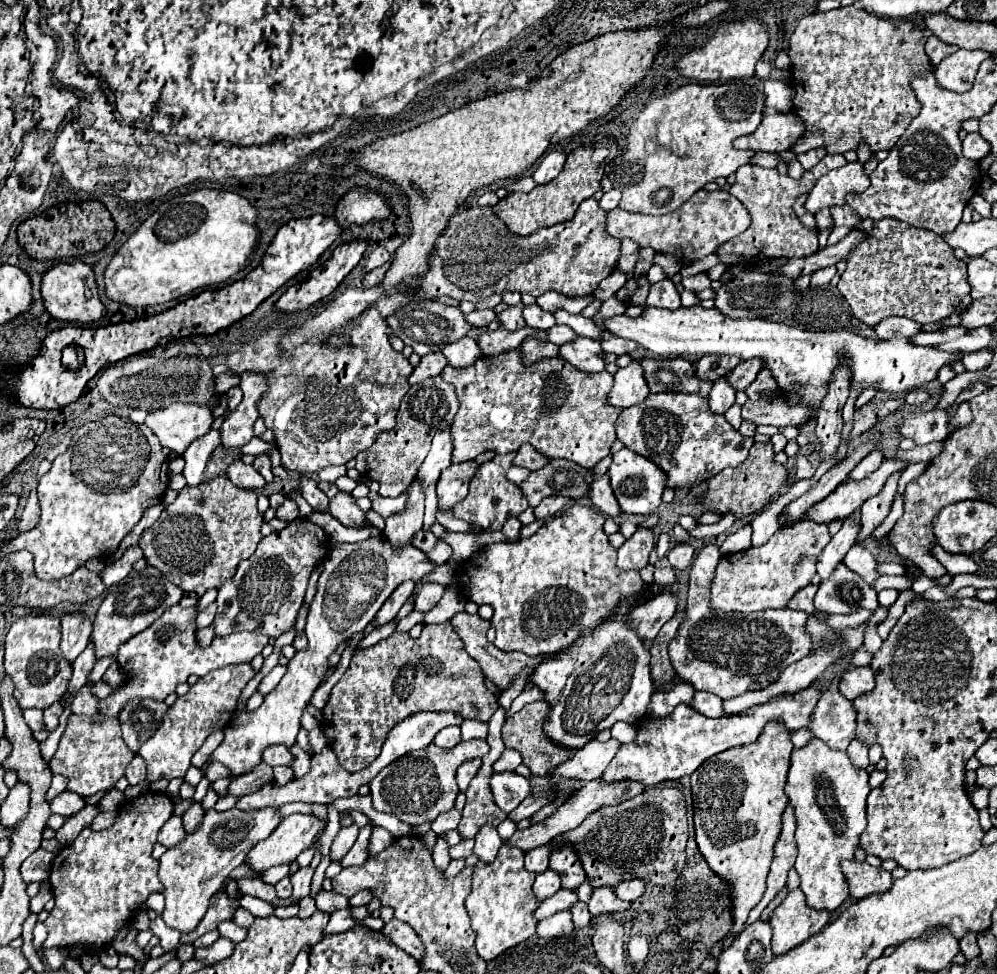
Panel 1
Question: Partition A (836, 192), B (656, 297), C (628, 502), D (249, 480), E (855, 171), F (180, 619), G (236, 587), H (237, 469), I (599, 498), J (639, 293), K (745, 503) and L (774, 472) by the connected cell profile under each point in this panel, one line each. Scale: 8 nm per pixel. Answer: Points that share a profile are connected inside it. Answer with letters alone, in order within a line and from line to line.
A E
B
C
D H
F
G
I
J
K L

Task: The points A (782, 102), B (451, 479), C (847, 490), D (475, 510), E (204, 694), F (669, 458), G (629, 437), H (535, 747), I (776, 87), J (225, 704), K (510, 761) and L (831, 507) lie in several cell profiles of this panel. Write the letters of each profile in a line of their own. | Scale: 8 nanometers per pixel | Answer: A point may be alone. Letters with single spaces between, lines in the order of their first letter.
A I
B
C L
D
E J
F G
H
K

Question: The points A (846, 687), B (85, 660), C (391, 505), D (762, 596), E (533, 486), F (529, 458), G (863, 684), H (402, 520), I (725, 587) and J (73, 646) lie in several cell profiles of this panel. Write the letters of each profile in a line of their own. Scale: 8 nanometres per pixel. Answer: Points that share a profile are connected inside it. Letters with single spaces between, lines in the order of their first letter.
A G
B
C
D I
E
F
H
J

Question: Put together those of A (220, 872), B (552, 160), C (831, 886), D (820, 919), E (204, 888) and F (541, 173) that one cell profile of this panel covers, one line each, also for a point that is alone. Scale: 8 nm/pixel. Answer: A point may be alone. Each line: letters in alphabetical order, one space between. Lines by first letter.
A E
B F
C
D

